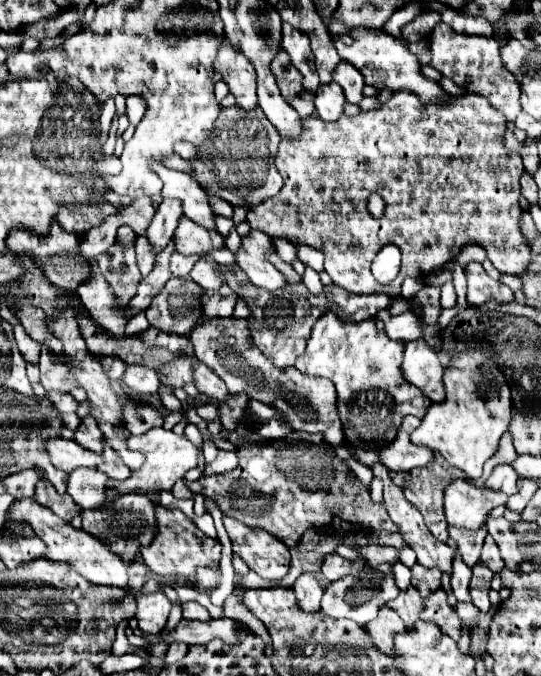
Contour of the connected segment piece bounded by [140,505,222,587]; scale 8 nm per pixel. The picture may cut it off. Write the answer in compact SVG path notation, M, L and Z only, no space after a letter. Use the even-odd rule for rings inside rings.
M156 506L156 519L158 535L148 547L140 547L142 561L158 575L168 577L168 579L178 579L178 581L188 581L188 587L196 585L196 567L218 567L220 561L220 551L222 545L202 533L186 515L178 509L168 510L162 506ZM160 508L160 515L157 509Z

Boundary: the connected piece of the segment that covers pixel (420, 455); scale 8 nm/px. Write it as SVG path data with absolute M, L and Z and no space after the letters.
M406 417L390 445L380 449L380 459L390 471L410 471L422 467L434 459L434 453L428 447L418 447L410 441L410 433L420 425L416 417Z

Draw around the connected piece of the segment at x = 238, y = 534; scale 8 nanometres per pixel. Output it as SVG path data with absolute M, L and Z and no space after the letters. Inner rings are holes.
M224 517L232 549L246 565L268 581L282 579L290 569L290 551L274 535L262 529L250 529L232 517Z

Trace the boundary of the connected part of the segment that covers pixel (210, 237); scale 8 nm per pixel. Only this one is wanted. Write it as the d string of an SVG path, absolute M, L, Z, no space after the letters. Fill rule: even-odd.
M180 217L174 233L174 245L182 255L206 255L210 249L222 249L224 237L214 229L202 229L194 221Z

